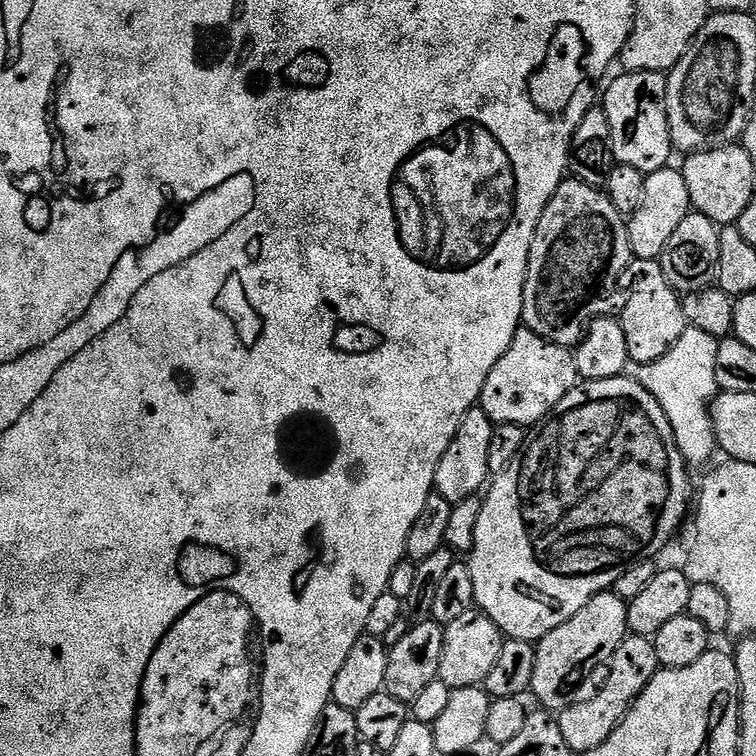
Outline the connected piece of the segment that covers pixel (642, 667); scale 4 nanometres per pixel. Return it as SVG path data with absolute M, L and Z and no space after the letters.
M631 634L627 636L606 665L608 677L605 678L604 685L589 700L584 700L581 704L569 703L559 713L562 738L566 738L566 746L570 746L572 753L587 754L590 750L598 750L598 746L602 746L602 742L606 742L606 738L614 734L624 715L632 709L638 694L646 690L650 678L654 678L654 674L660 669L658 654L651 639Z

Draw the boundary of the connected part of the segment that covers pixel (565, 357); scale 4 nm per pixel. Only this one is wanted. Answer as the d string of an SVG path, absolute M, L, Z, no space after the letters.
M521 326L514 334L506 354L498 358L494 370L490 370L490 378L486 378L486 386L482 390L478 401L478 407L492 420L493 424L519 424L521 426L535 426L548 417L570 394L570 390L578 383L578 373L576 370L576 358L573 349L563 348L538 334L534 330Z

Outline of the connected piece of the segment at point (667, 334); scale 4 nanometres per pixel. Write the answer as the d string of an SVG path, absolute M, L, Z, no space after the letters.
M633 259L626 273L626 299L618 312L620 325L626 334L628 358L631 363L654 362L662 358L662 354L666 354L666 350L670 350L670 346L674 346L678 338L682 338L689 324L683 314L681 301L670 282L666 282L666 274L662 274L659 260Z

